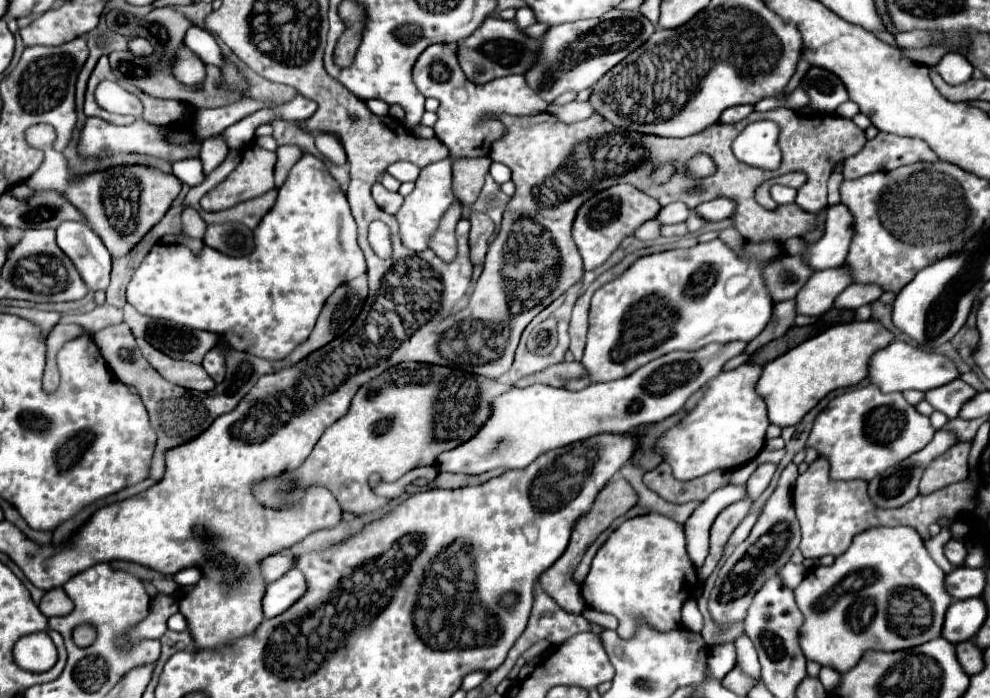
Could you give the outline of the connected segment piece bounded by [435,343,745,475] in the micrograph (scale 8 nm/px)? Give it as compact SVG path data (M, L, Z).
M713 343L701 351L675 351L653 359L629 377L595 383L593 387L585 387L585 391L565 391L539 383L525 389L511 387L489 403L489 419L469 441L437 457L435 469L437 473L447 471L465 475L481 475L497 467L525 469L539 455L575 441L583 441L599 433L623 435L633 427L657 423L681 411L687 397L717 377L725 361L743 353L743 349L745 343L727 343L725 347L721 347L721 343Z

